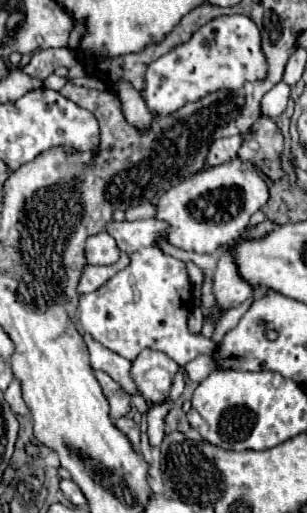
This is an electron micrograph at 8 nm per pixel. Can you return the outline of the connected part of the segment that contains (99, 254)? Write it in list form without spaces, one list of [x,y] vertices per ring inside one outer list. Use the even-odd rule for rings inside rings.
[[[107,231],[99,233],[97,237],[89,237],[89,245],[87,245],[89,265],[115,265],[119,257],[121,257],[121,249]]]

